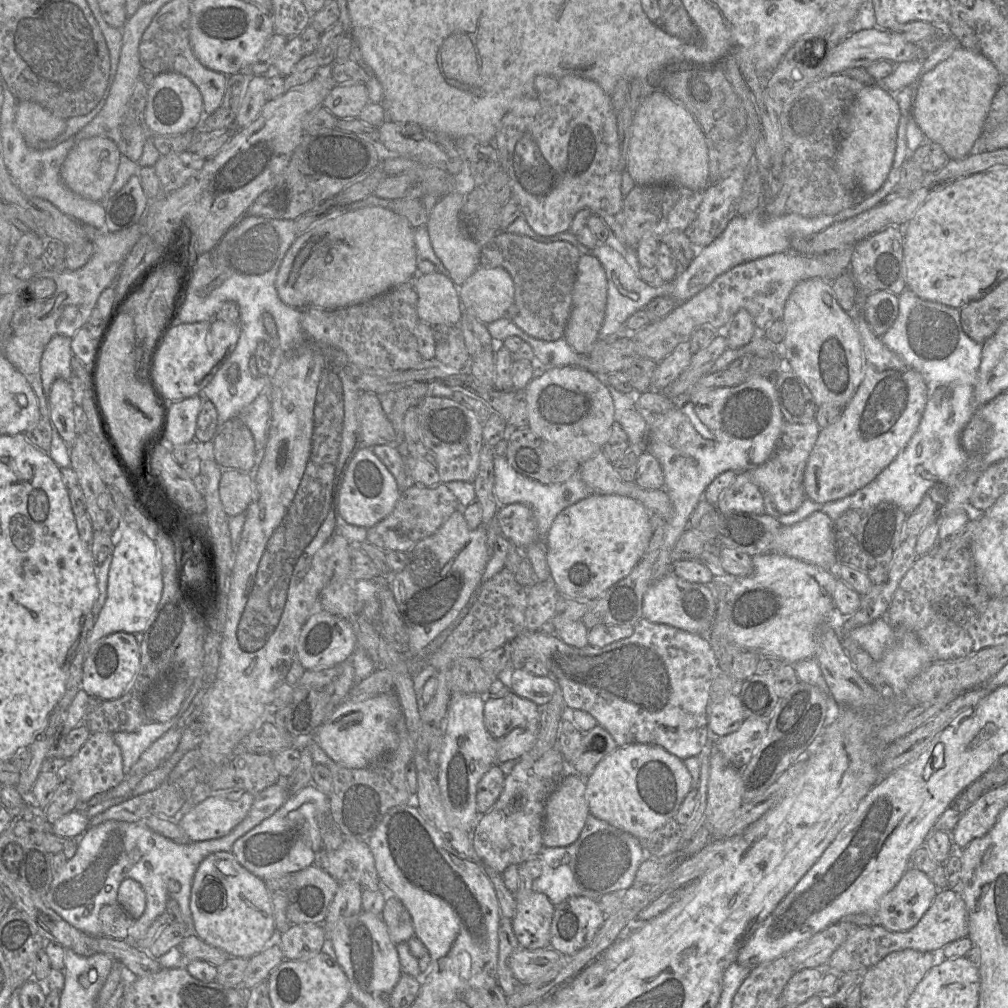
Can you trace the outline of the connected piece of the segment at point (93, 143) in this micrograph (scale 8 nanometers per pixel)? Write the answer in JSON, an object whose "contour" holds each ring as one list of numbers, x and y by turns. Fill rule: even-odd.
{"contour":[[106,137,82,139,65,158,60,169,61,180,75,194,92,201,101,201,115,179,121,155,116,144]]}

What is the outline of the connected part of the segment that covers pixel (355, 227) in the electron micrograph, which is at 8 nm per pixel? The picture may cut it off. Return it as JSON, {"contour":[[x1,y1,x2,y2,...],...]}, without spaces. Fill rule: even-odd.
{"contour":[[366,207,346,213,336,210,298,235,279,267,275,286,281,301,293,308,340,309,363,303,418,275,414,228,408,220,386,207]]}

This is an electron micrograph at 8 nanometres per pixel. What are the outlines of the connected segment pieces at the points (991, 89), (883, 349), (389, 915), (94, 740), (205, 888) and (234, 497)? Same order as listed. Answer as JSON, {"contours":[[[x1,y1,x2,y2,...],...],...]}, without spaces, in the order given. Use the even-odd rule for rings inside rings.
{"contours":[[[959,46,950,57,922,76,911,115,926,141,938,144,948,159,962,159,971,153,981,135,991,101,1001,84,1002,77,989,59]],[[855,307,854,312,850,312,849,314,854,319,855,326,862,343,864,353,864,378,855,395,844,407,841,417,831,425,820,429,818,438,807,461,803,479,805,494,808,499,820,504,836,501,848,495,851,495,870,483,874,478,876,478,898,456,898,454,910,441,920,425,920,421,922,419,927,403,928,390,922,375,917,370,909,366,901,357,899,357,895,352,890,350,881,342,880,338,877,337,870,329,868,323,864,319,864,316,858,315,857,307]],[[395,896,385,901,379,915,386,924,391,941,397,945,415,937,412,918,406,907]],[[94,732,80,750,67,760,64,769,65,780,69,780,81,803,88,802,96,794,118,786,126,777,120,747,109,732]],[[231,851,212,853,201,861,193,878,191,895,190,895,190,909,193,917,195,934,204,942,224,950,230,955,230,957,240,957,240,958,253,957,254,955,260,953,267,947,267,942,271,939,271,937,274,935,276,931,272,900,265,881,257,877,256,875,252,874,246,868,244,868,236,860,235,856]],[[223,469,219,483,219,495,229,517,246,513,255,499,255,487,253,473]]]}

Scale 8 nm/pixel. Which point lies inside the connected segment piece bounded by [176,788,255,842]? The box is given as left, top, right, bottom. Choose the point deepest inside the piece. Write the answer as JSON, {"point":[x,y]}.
{"point":[214,817]}

